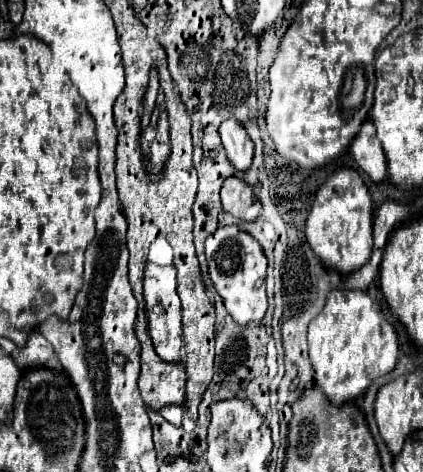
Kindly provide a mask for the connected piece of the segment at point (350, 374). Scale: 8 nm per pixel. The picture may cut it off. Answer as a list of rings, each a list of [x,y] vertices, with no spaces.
[[[332,290],[322,314],[308,326],[308,344],[314,384],[338,406],[362,398],[372,380],[392,372],[398,360],[396,330],[364,290]]]

